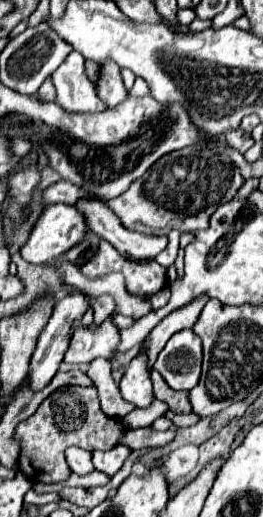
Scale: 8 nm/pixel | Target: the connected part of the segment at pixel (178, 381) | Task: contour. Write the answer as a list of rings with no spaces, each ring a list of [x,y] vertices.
[[[193,330],[173,334],[153,366],[171,390],[191,390],[201,376],[201,338]]]

